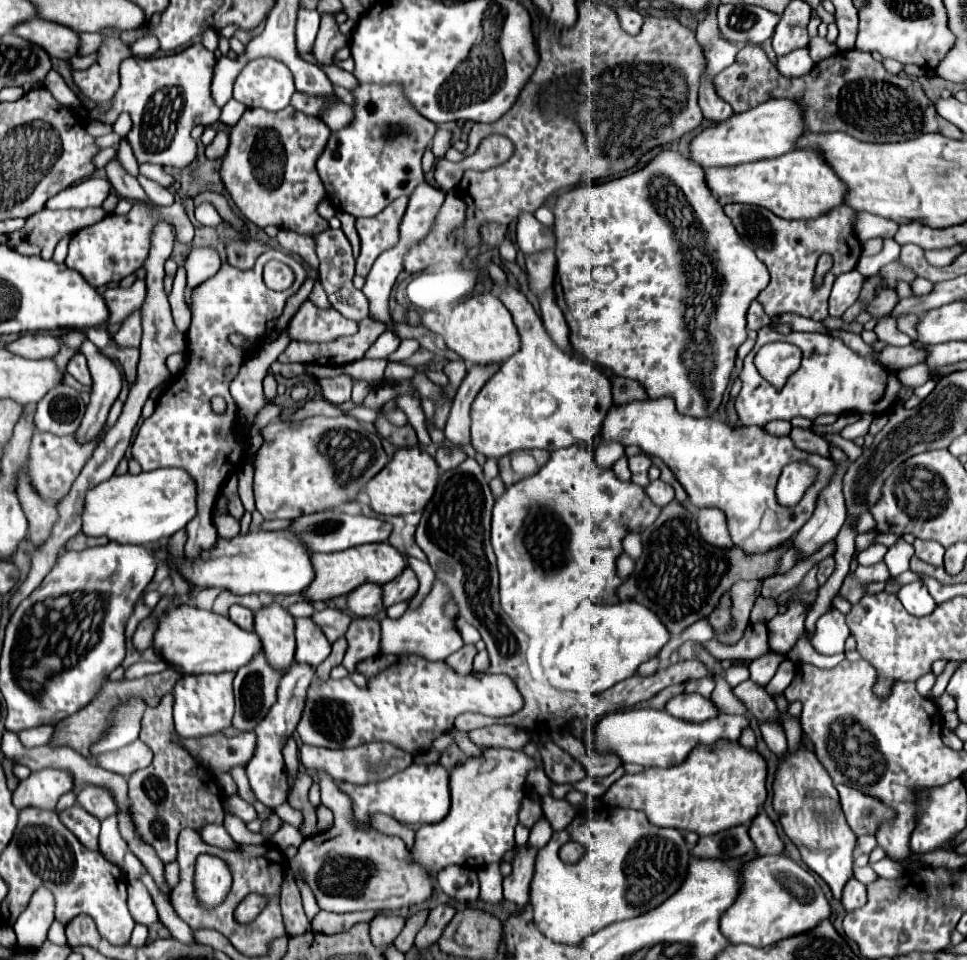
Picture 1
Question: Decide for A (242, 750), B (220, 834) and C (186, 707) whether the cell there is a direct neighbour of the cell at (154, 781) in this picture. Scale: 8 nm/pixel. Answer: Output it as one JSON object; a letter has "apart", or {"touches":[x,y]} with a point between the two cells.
{"A":{"touches":[193,757]},"B":{"touches":[210,824]},"C":{"touches":[172,713]}}

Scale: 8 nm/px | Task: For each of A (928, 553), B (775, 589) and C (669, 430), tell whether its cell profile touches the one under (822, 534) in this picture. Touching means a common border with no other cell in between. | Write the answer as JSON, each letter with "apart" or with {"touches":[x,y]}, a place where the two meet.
{"A":"apart","B":{"touches":[817,550]},"C":{"touches":[816,500]}}

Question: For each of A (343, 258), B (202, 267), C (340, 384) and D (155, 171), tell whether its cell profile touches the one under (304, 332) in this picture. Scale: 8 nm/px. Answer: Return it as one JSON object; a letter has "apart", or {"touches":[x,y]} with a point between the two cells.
{"A":{"touches":[343,315]},"B":"apart","C":"apart","D":"apart"}

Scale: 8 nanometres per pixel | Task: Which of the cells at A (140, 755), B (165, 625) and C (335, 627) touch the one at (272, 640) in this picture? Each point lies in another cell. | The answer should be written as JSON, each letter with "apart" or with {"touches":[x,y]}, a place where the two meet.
{"A":"apart","B":{"touches":[260,639]},"C":"apart"}

